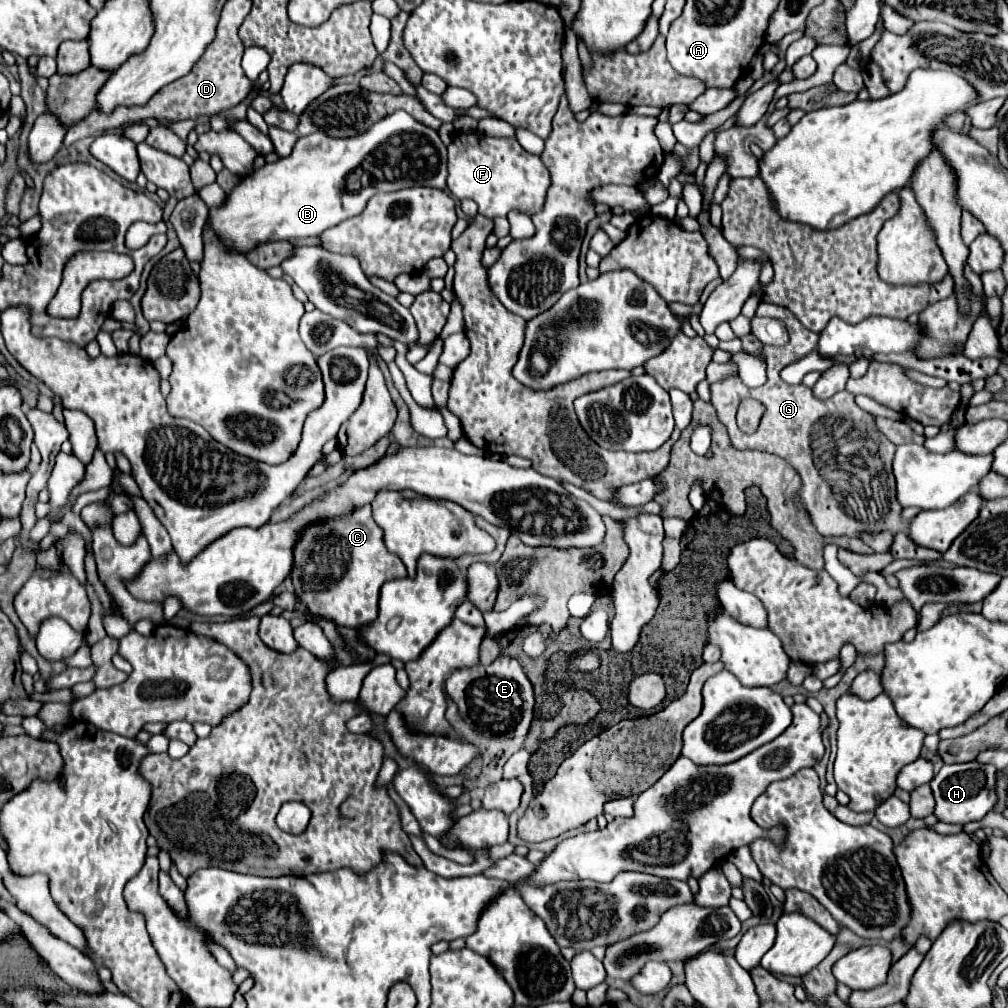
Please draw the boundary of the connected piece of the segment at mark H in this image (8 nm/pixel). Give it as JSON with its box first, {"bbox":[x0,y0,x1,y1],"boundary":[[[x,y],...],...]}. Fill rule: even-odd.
{"bbox":[930,762,996,824],"boundary":[[[980,762],[944,764],[932,778],[930,788],[934,792],[934,816],[948,824],[968,824],[982,820],[996,804],[996,768]]]}

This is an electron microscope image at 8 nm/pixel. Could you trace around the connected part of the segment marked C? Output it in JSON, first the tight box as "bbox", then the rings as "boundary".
{"bbox":[290,506,406,628],"boundary":[[[360,506],[358,510],[354,508],[342,518],[328,518],[322,520],[320,526],[306,526],[296,544],[294,544],[294,564],[290,572],[290,580],[294,584],[294,590],[302,602],[306,602],[308,610],[312,614],[320,614],[324,618],[334,620],[338,626],[346,628],[358,628],[358,624],[370,624],[376,620],[378,614],[378,590],[384,582],[394,580],[394,578],[404,578],[406,568],[404,564],[386,550],[384,546],[384,536],[378,524],[372,520],[370,506]]]}

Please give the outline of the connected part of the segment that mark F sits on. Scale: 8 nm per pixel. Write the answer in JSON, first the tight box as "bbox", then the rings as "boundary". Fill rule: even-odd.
{"bbox":[448,132,548,216],"boundary":[[[458,132],[448,146],[448,190],[460,200],[472,198],[482,216],[506,216],[510,210],[522,210],[532,216],[542,208],[548,186],[548,170],[540,158],[528,154],[518,140],[492,138],[482,132]]]}

